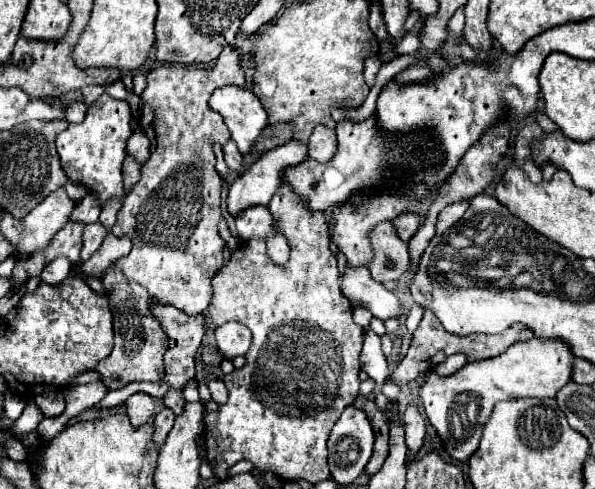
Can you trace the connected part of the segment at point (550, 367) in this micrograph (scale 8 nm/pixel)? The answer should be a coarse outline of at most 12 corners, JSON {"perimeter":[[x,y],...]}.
{"perimeter":[[531,338],[447,378],[421,406],[447,454],[479,446],[501,400],[555,398],[571,374],[565,342]]}

